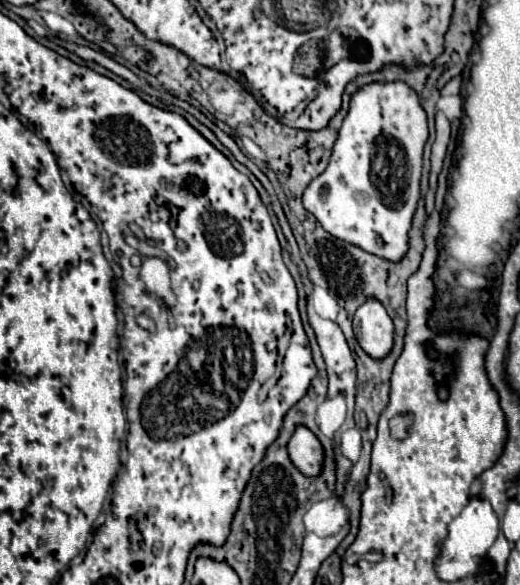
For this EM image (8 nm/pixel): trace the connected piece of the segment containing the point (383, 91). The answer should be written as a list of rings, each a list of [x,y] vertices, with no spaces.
[[[395,80],[361,86],[349,100],[349,110],[339,128],[329,168],[303,192],[305,210],[311,212],[331,236],[351,242],[375,256],[401,260],[407,252],[407,232],[419,200],[423,146],[427,138],[427,114],[409,84]]]

